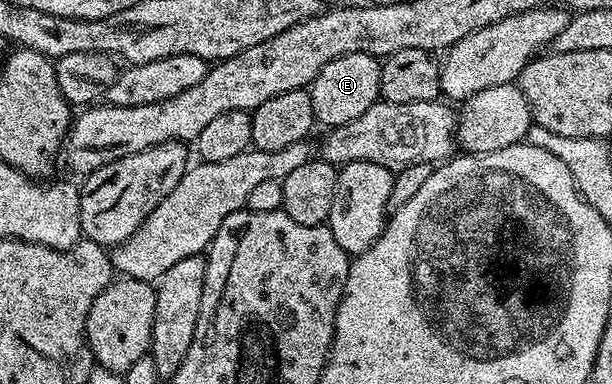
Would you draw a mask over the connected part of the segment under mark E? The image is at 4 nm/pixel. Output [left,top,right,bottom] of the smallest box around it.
[308,52,381,128]

